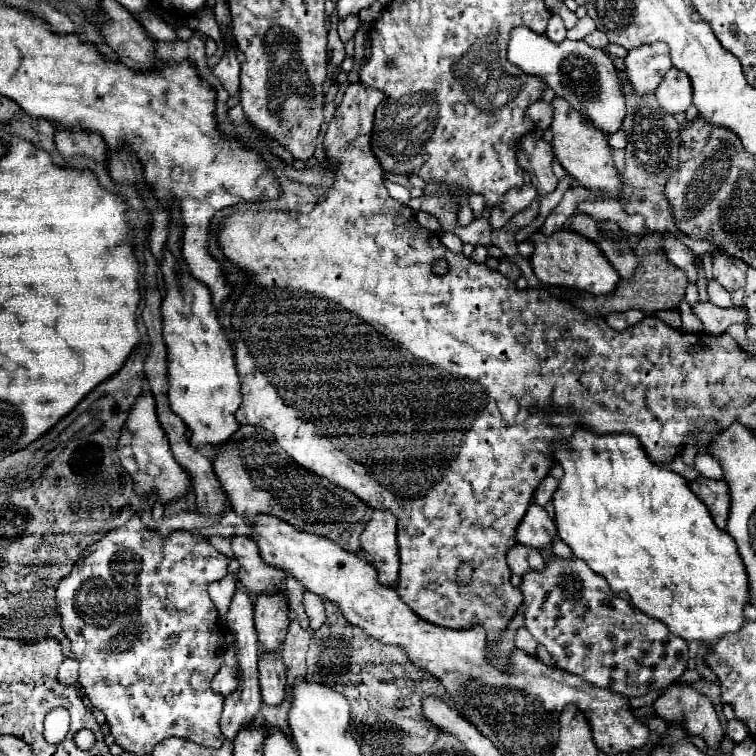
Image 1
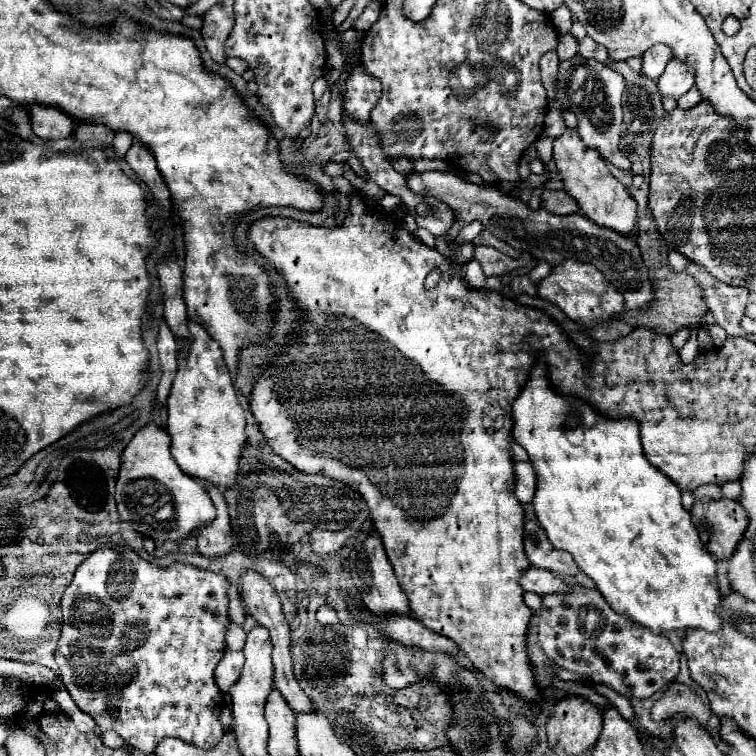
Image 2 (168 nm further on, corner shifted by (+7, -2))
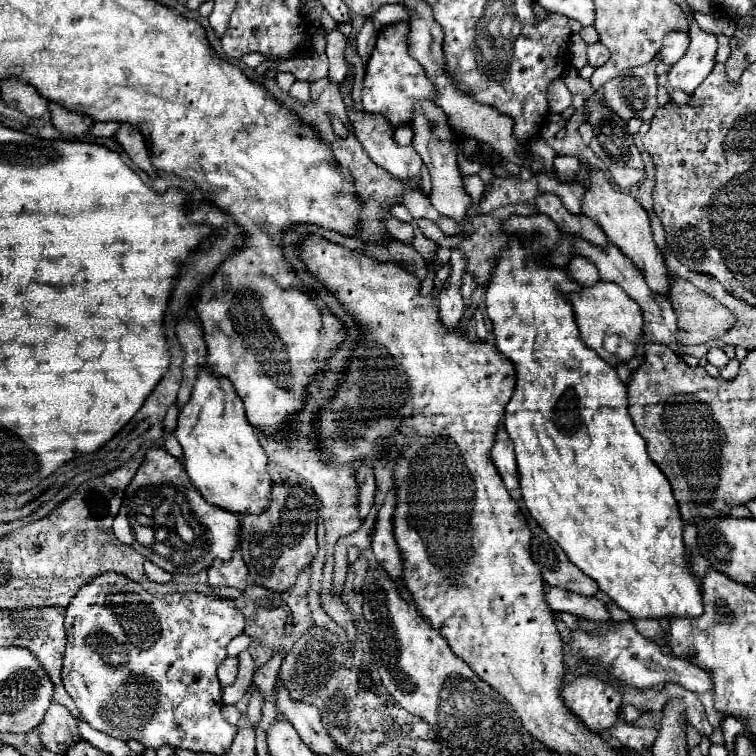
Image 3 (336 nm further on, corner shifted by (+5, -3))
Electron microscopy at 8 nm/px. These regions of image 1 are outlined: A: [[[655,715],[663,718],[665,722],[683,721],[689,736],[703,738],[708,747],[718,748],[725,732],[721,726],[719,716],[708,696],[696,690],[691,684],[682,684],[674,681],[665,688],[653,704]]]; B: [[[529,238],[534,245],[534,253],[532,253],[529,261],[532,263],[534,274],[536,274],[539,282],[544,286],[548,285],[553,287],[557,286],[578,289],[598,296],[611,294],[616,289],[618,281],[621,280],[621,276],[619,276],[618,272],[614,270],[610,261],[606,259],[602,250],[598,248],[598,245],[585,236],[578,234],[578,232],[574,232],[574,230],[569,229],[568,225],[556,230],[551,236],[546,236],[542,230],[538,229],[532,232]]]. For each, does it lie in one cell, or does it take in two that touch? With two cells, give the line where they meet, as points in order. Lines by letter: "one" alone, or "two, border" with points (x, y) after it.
A: one
B: one

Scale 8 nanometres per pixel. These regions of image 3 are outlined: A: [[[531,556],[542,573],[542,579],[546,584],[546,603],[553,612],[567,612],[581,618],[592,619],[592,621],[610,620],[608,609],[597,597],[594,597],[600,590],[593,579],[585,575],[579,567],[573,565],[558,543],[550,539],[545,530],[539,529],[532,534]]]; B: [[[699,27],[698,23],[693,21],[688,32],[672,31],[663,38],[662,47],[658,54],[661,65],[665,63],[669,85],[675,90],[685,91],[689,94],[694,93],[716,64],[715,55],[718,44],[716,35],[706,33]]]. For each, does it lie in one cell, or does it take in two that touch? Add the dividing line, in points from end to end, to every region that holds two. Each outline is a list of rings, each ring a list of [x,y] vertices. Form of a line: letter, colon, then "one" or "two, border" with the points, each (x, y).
A: two, border (547, 587), (549, 585), (559, 586), (578, 594), (593, 596)
B: two, border (688, 32), (689, 41), (687, 48), (666, 69)

